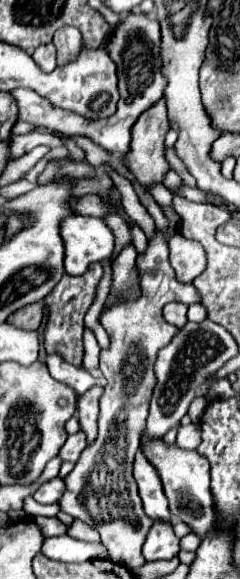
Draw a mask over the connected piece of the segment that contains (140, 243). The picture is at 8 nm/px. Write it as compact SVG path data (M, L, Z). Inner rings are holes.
M136 224L131 225L131 234L137 254L139 255L143 253L147 247L147 237L142 229Z

